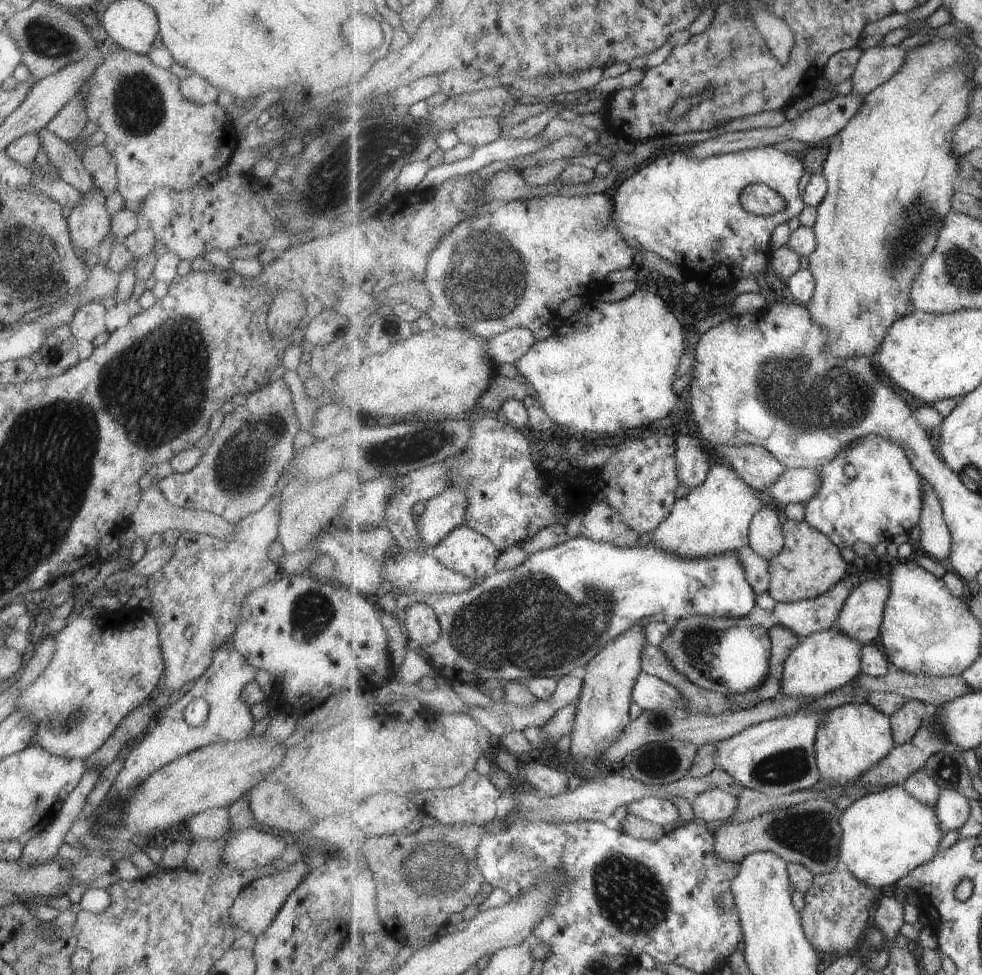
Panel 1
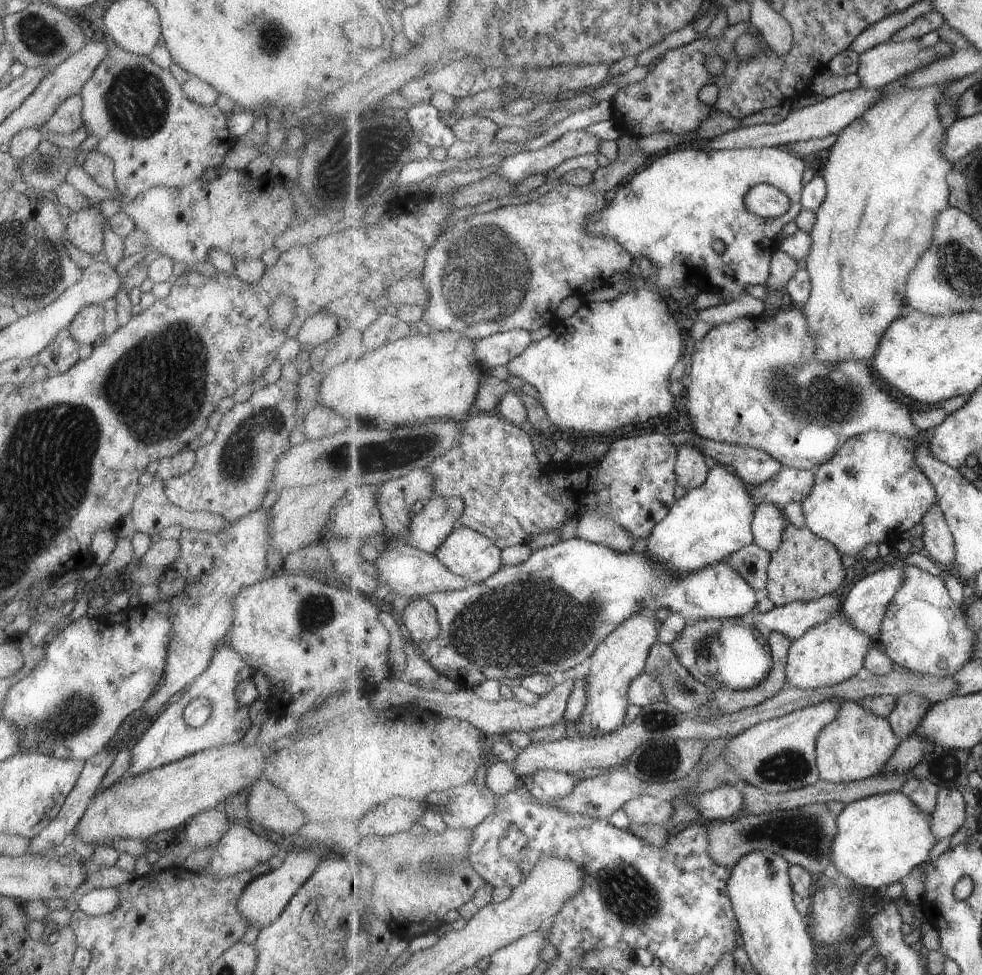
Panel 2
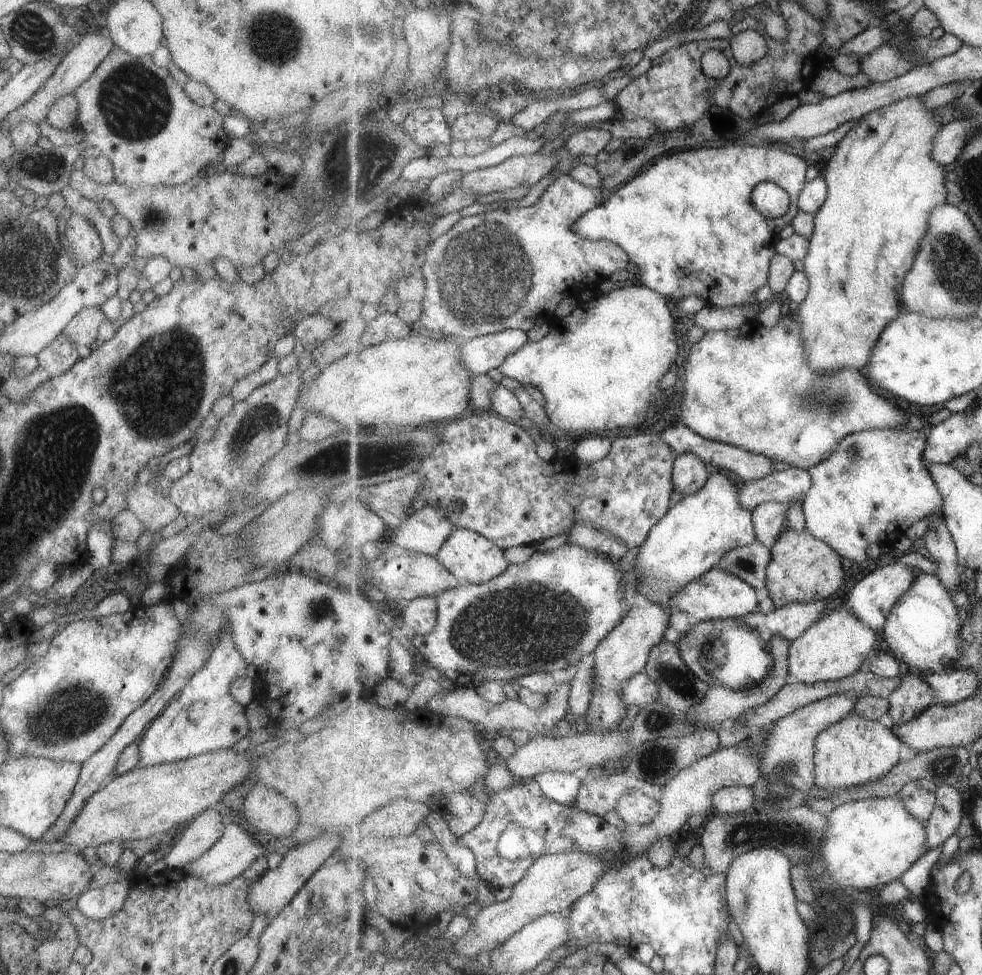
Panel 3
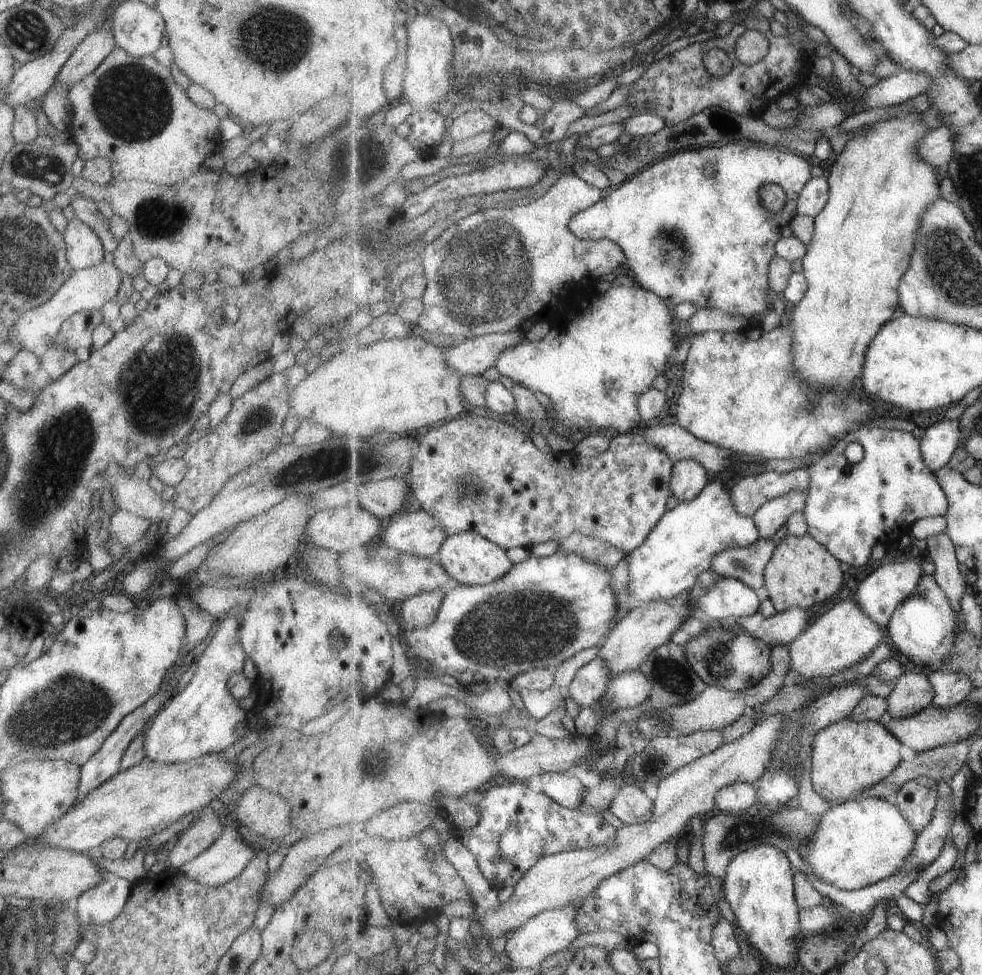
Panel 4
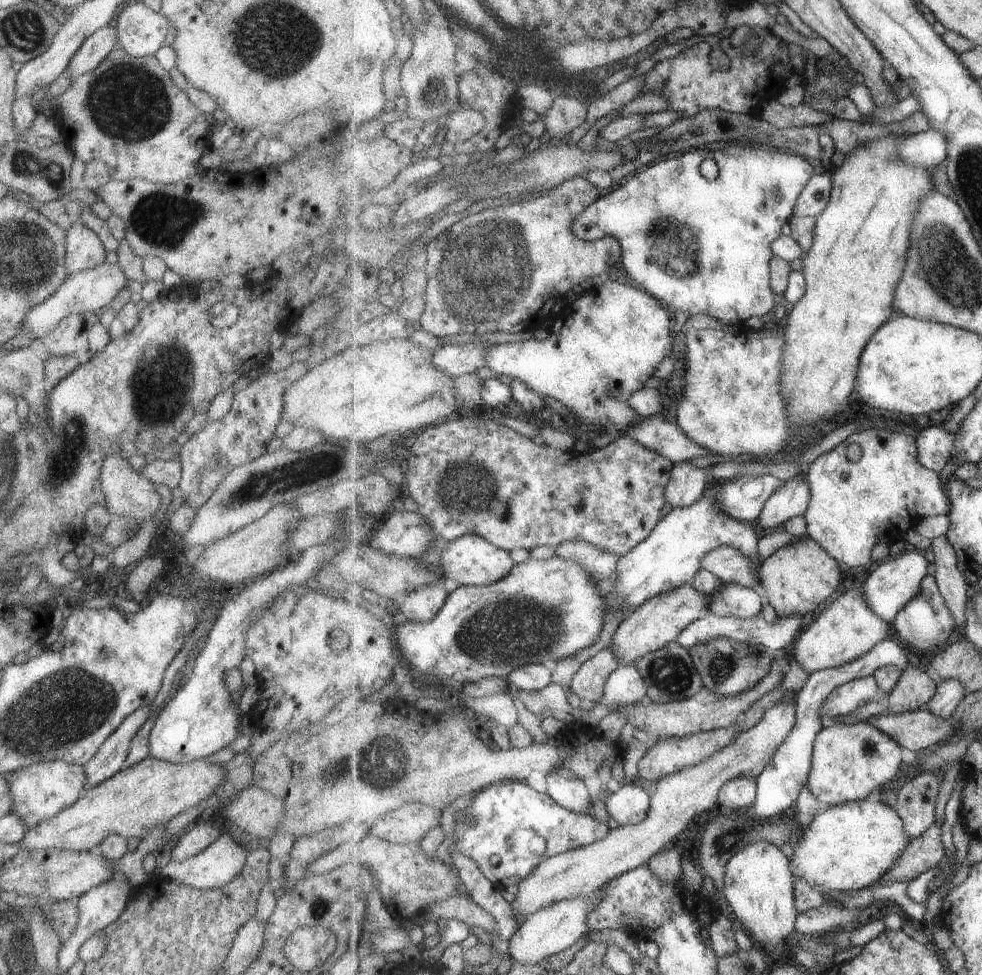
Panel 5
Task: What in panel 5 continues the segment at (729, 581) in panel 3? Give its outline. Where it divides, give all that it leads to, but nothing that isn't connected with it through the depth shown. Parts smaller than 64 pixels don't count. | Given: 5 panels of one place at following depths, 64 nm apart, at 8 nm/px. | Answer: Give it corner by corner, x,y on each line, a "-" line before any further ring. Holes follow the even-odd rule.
725,582
709,595
709,611
723,617
755,618
764,609
763,598
751,587

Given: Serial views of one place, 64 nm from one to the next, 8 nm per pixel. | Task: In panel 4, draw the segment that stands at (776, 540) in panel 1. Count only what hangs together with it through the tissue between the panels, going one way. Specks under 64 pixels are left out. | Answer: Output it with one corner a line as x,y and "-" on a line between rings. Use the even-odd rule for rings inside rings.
810,489
807,490
791,490
779,498
774,498
769,502
766,502
759,508
759,512
755,514
754,519
757,523
757,528
760,530
761,538
765,540
773,538
780,530
784,531
786,522
795,514
795,512
804,512
808,496
810,495

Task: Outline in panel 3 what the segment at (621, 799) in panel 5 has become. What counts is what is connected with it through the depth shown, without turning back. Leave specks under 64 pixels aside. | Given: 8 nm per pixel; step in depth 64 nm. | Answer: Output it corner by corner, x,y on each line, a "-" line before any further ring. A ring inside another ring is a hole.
627,792
617,804
616,812
628,827
646,825
657,818
660,801
642,792

